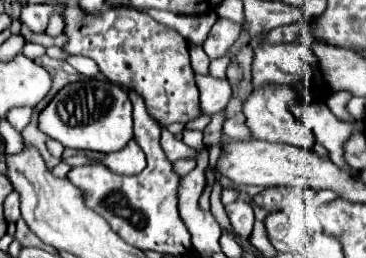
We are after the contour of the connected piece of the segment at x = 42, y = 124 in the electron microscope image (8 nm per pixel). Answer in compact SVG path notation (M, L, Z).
M81 80L67 84L39 114L39 130L67 148L91 152L121 150L133 138L131 100L127 90L107 80Z

